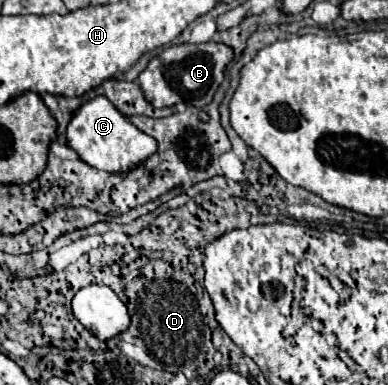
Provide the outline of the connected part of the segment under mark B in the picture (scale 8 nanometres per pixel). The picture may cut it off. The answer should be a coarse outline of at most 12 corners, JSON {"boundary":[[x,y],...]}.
{"boundary":[[174,45],[138,83],[154,107],[206,107],[232,47]]}

